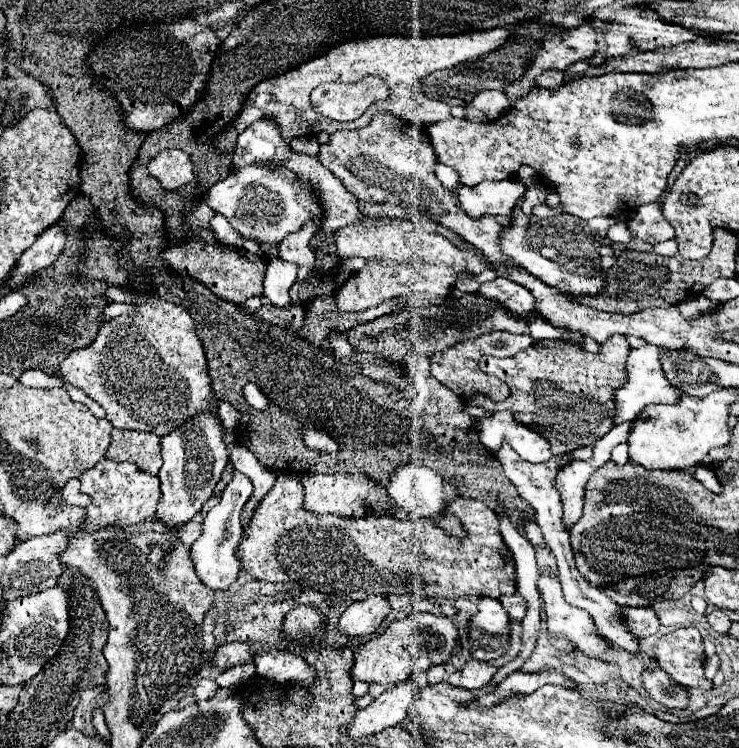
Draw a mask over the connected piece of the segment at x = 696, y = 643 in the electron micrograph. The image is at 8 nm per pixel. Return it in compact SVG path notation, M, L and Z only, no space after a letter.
M679 628L675 632L665 634L657 644L657 660L663 666L663 670L679 684L683 684L685 688L699 688L703 692L713 688L713 682L705 678L703 674L703 644L699 638L699 630L697 628Z

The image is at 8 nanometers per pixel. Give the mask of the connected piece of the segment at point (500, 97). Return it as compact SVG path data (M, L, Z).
M483 90L467 106L467 120L479 122L489 118L499 118L509 108L509 98L499 90Z

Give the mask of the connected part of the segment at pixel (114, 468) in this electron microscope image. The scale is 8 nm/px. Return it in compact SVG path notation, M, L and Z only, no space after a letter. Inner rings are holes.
M101 460L101 464L95 464L95 468L87 468L87 472L83 472L83 476L79 476L79 482L81 490L91 496L91 504L85 508L85 518L77 530L97 532L107 526L127 528L143 522L157 522L155 508L161 496L159 478L143 472L137 464Z

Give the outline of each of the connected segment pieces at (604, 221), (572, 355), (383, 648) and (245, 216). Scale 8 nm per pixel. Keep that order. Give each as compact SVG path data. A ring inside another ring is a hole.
M531 214L525 224L511 220L507 226L503 226L503 236L499 240L501 252L551 288L557 288L565 294L595 296L605 288L599 246L601 240L605 240L607 228L617 222L627 224L629 218L609 216L609 218L583 220L571 214L561 214L551 218L537 218L535 214Z
M611 336L607 338L601 346L599 346L599 352L597 354L585 354L583 348L579 348L577 344L571 344L571 342L563 342L563 340L545 340L545 342L535 342L531 348L519 352L515 358L493 358L493 356L483 356L483 360L479 360L479 368L499 380L503 380L509 388L511 388L511 394L507 396L507 400L503 400L509 408L509 412L515 416L515 420L519 420L521 424L527 424L527 428L533 428L537 434L541 434L543 438L547 438L547 442L551 444L551 454L553 456L561 456L565 452L573 452L581 446L591 446L593 442L597 442L599 438L603 438L611 428L613 428L613 422L615 422L615 388L621 388L621 384L625 384L627 380L627 356L631 352L631 346L627 342L625 336Z
M423 612L409 614L403 620L391 622L383 634L371 638L357 648L355 664L351 668L351 680L367 684L397 684L415 672L423 672L435 664L447 662L457 642L459 634L451 620Z
M247 166L229 174L225 180L209 188L205 202L221 212L229 224L245 238L255 242L279 244L287 234L299 230L307 220L323 220L323 210L313 192L303 188L293 172L287 168L267 168L267 166Z

